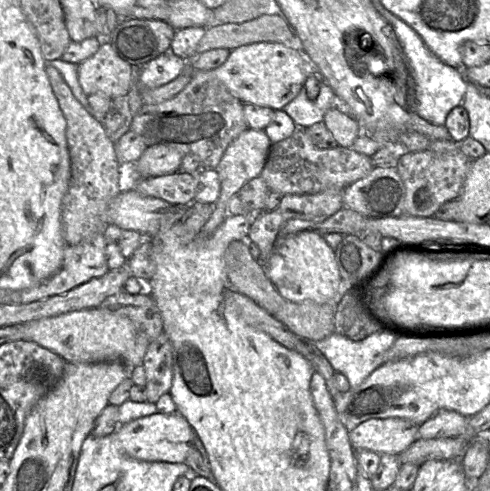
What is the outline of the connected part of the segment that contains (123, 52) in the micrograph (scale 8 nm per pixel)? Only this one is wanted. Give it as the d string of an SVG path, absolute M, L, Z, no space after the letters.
M128 18L116 26L110 44L122 60L139 67L170 51L175 31L164 21Z

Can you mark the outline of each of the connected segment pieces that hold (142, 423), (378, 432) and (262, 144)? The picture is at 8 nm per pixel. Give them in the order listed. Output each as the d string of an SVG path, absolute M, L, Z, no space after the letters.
M178 412L173 414L155 413L120 424L114 434L114 443L127 456L148 462L185 462L195 431Z
M403 418L370 419L349 431L355 450L399 455L418 439L419 425Z
M246 129L226 149L216 171L219 175L221 192L218 200L214 203L214 210L210 220L200 231L203 237L210 236L224 222L228 214L228 201L232 196L238 194L244 184L260 176L272 143L264 130Z

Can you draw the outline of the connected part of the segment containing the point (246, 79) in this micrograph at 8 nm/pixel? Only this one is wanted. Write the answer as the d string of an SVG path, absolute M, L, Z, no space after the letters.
M259 42L241 46L230 52L226 62L213 70L217 79L242 103L282 110L304 87L312 67L303 53L275 42Z

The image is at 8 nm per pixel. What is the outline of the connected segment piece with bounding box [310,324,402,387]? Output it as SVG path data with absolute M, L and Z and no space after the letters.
M383 324L378 327L379 331L360 341L353 341L338 333L333 333L322 340L310 342L327 358L336 372L340 372L348 378L351 387L357 387L374 370L385 363L384 354L393 345L395 338L402 334L394 325Z

